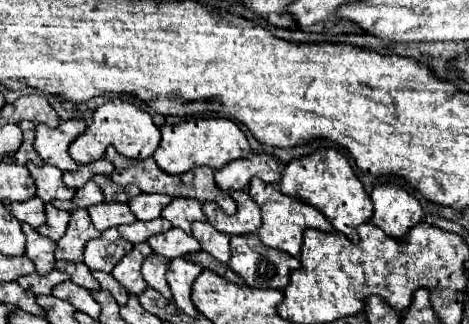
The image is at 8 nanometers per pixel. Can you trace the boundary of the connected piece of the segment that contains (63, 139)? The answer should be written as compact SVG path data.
M68 119L60 121L58 127L50 129L46 125L36 127L36 141L34 149L42 157L44 163L54 165L62 171L76 171L76 161L68 155L68 147L72 139L82 135L86 129L86 123L82 119Z

